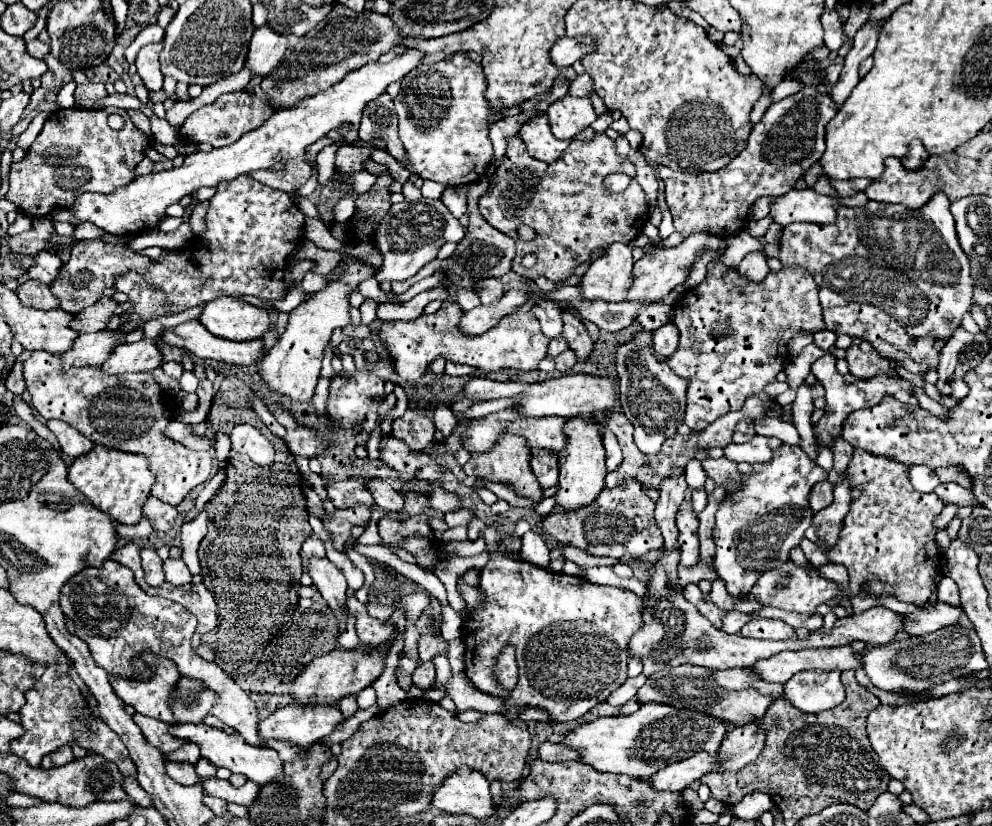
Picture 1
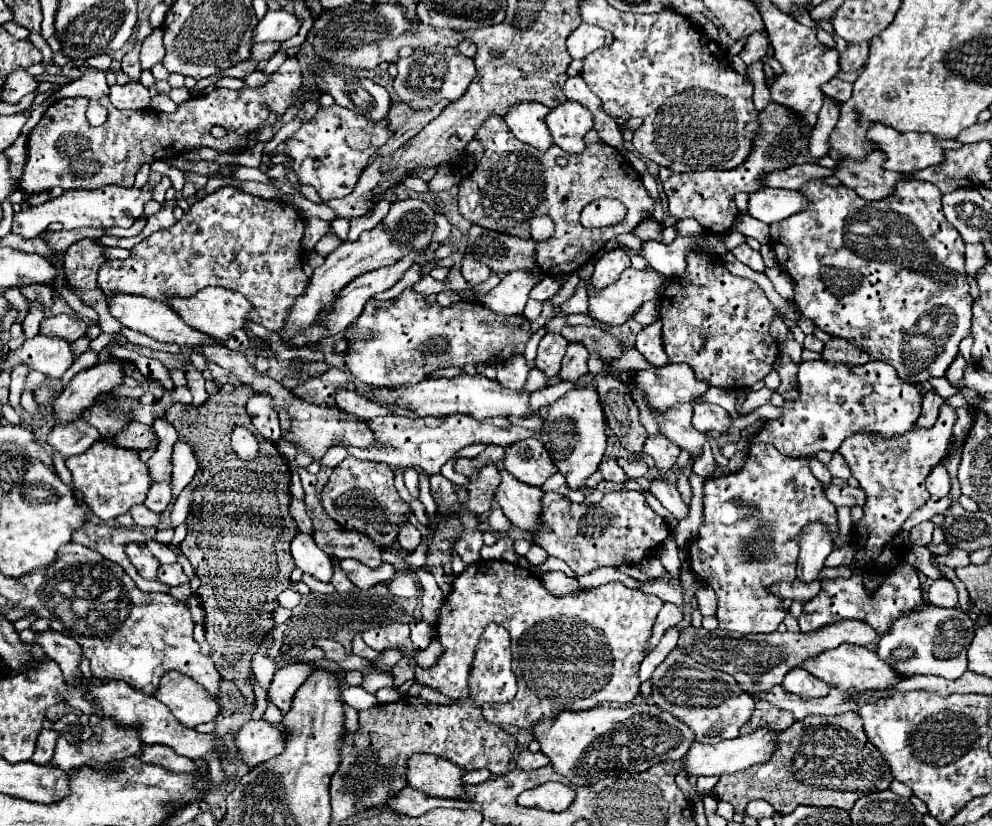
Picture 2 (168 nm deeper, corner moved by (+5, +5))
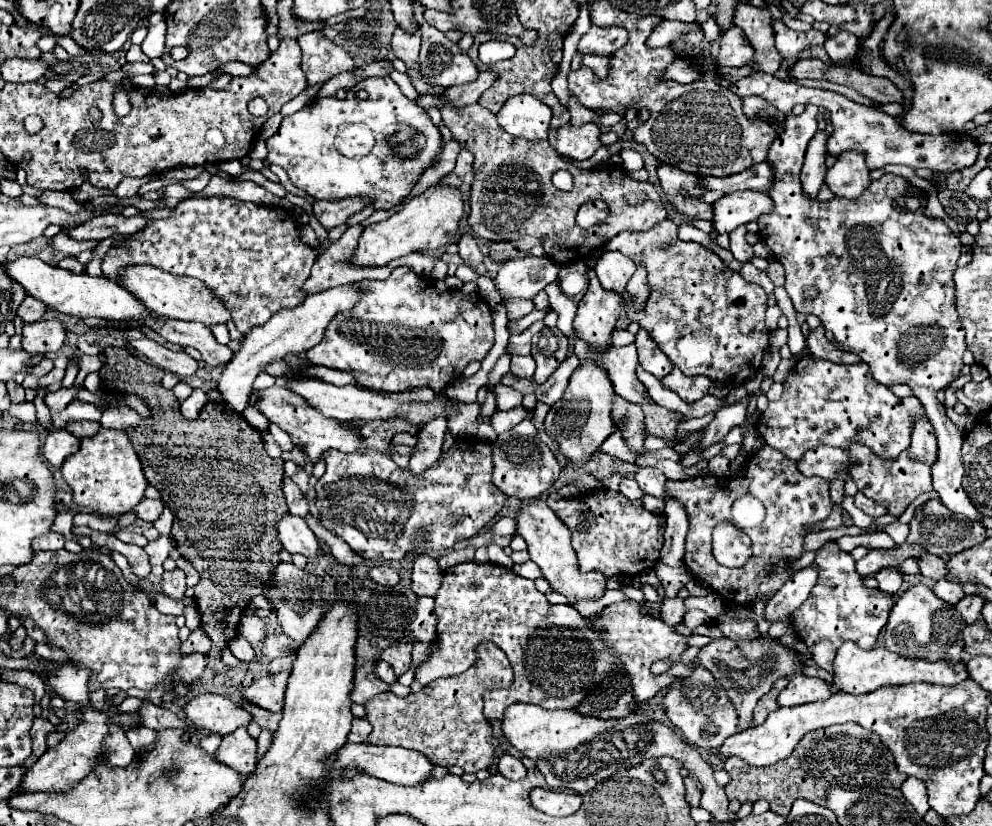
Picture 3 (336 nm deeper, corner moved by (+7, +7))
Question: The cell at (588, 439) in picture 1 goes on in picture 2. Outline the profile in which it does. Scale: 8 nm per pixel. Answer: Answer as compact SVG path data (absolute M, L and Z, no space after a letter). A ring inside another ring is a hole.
M593 385L575 387L549 407L541 441L547 447L557 469L565 475L569 487L577 489L591 473L597 471L607 447L605 425L607 425L605 411L599 403L599 395Z

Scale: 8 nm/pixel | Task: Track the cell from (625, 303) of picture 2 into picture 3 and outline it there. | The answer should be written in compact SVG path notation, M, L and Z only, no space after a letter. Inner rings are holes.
M587 267L589 287L579 301L579 311L575 315L575 333L591 347L605 347L611 343L615 323L623 309L623 295L607 291L597 281L597 275Z

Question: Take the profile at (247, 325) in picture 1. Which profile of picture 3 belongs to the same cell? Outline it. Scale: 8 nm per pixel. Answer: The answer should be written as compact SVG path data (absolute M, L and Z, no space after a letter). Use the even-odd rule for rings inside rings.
M137 265L137 267L123 269L119 283L127 291L131 291L151 313L157 313L161 317L181 319L181 321L199 321L205 325L227 323L231 319L229 309L225 309L225 303L219 297L213 297L213 293L209 293L209 289L203 281L197 281L193 277L169 275L169 273L149 267L149 265Z

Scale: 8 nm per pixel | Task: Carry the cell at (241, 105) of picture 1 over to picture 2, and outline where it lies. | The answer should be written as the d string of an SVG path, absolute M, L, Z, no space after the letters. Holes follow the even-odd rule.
M289 57L285 59L285 63L267 77L267 83L263 87L243 87L239 91L231 91L231 89L213 89L211 93L203 95L203 97L195 97L189 99L185 103L181 103L177 107L177 111L173 113L161 113L161 117L157 115L157 111L119 111L111 105L109 97L101 97L101 105L109 111L109 119L105 121L105 125L101 127L91 127L87 123L85 111L87 111L87 97L73 97L73 99L59 99L57 103L53 103L45 115L41 117L41 121L35 125L35 129L29 135L29 143L27 143L27 163L23 167L23 175L19 181L21 191L25 191L27 195L33 193L41 193L41 191L49 191L53 187L63 187L63 189L99 189L105 185L121 185L121 187L133 187L135 175L139 171L141 165L145 163L155 163L159 159L169 159L169 157L179 157L191 149L199 149L199 147L209 147L215 151L245 151L245 143L247 143L247 135L251 131L255 131L271 113L275 115L283 115L289 107L291 101L295 99L295 91L299 91L303 87L303 79L301 79L301 67L297 57ZM211 127L223 127L227 131L225 139L215 139L211 137Z

